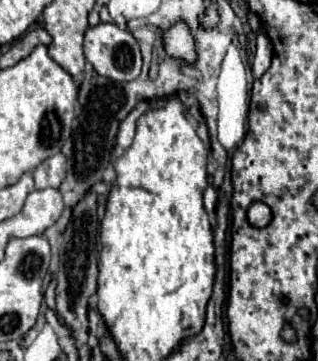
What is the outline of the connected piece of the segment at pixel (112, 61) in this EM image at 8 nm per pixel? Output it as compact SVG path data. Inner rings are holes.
M98 23L96 27L88 27L84 35L84 57L94 65L98 75L104 75L112 81L132 81L140 75L142 67L138 41L130 31L124 31L114 23Z

